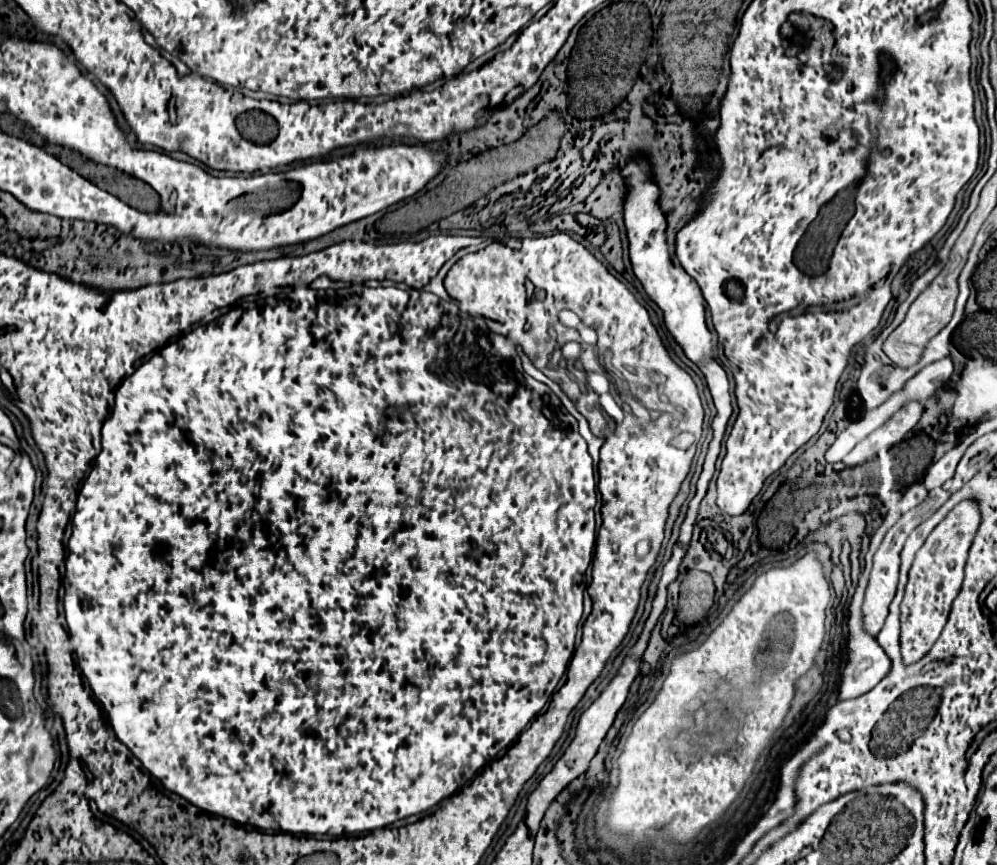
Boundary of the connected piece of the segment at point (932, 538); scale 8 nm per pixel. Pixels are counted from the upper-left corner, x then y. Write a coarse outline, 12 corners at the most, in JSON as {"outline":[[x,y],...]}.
{"outline":[[978,503],[928,535],[900,605],[904,665],[940,637],[960,591]]}

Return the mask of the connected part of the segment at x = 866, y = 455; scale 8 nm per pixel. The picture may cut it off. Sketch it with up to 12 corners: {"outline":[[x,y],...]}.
{"outline":[[904,403],[846,457],[856,467],[885,455],[918,423],[922,405]]}

